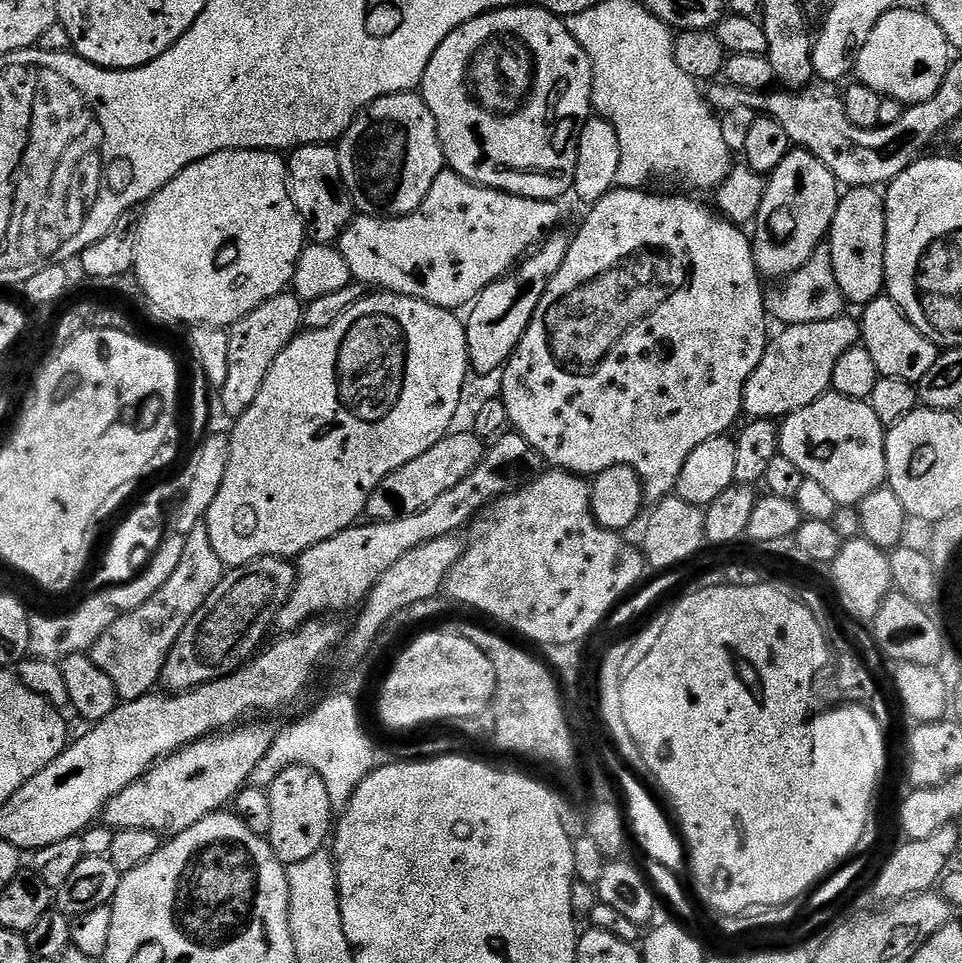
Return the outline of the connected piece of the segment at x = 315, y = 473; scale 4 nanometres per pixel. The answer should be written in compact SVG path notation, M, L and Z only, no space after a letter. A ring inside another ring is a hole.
M380 290L375 294L364 295L357 304L350 306L350 310L346 310L346 314L342 314L342 318L338 318L338 322L334 322L334 326L313 332L301 331L290 342L290 346L286 346L286 350L274 358L274 366L270 366L270 374L266 374L262 390L258 390L258 398L254 398L254 406L250 406L250 410L246 410L246 414L242 414L233 423L236 425L230 431L230 458L226 466L226 478L222 478L218 498L214 498L206 517L210 542L225 566L240 568L244 564L261 560L264 556L299 558L306 550L310 550L310 546L326 542L326 538L334 538L334 534L352 527L364 516L366 502L382 478L394 474L394 470L406 466L406 462L414 462L418 454L426 454L430 446L449 435L453 427L452 419L464 396L464 383L470 377L466 324L461 317L459 320L456 316L459 315L455 311L439 308L430 302Z

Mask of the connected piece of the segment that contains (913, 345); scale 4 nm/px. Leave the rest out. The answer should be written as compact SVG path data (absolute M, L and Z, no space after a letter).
M881 294L863 305L862 312L864 317L858 320L862 346L866 354L870 354L880 377L902 378L911 384L920 381L922 374L927 374L930 366L934 366L938 355L936 344L923 336L918 326L914 326L914 322L902 314L902 310L887 294Z

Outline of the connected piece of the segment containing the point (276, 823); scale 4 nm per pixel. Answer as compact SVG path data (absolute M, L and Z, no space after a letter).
M299 764L290 766L274 778L274 782L267 788L270 798L270 834L267 841L271 844L276 857L285 865L294 862L303 862L305 858L310 858L310 854L318 854L329 843L330 833L334 828L334 805L330 802L330 794L326 794L326 782L314 771Z

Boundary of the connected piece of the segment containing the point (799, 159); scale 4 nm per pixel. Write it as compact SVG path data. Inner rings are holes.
M797 147L788 151L767 177L762 206L754 221L756 236L754 232L752 253L761 277L787 278L811 259L831 233L841 195L834 174L814 154Z

